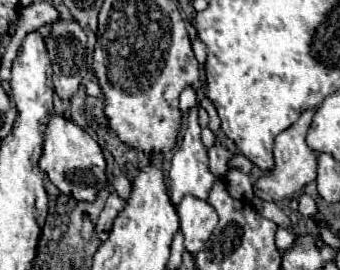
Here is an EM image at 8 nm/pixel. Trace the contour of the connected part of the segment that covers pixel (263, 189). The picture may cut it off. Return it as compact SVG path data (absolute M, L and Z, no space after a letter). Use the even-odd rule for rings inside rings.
M304 110L300 114L300 118L282 134L276 136L274 140L274 170L268 174L264 174L262 178L258 178L258 182L254 184L254 194L262 200L270 200L270 202L280 202L284 198L292 198L296 192L300 192L306 184L316 180L316 152L306 144L306 132L310 128L314 110Z

